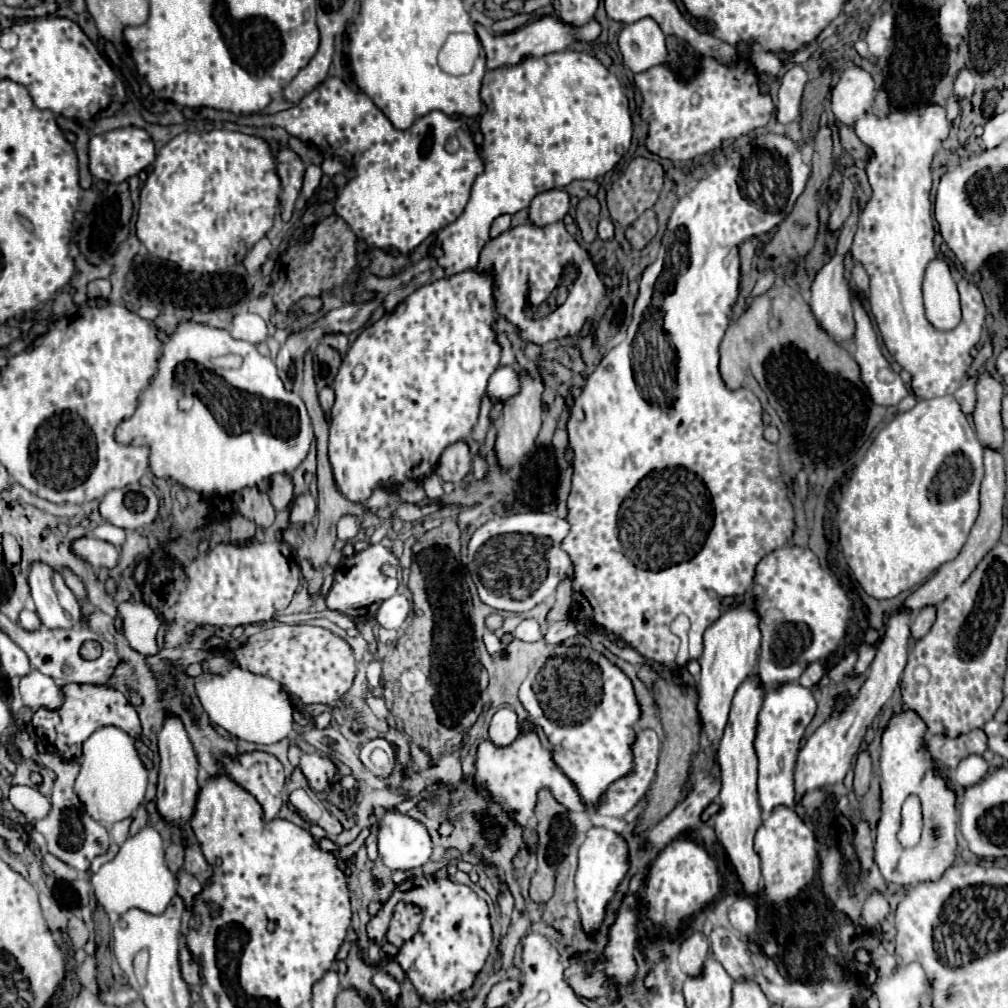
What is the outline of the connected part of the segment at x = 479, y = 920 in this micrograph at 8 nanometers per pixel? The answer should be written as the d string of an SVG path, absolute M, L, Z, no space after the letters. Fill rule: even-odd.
M450 877L406 879L394 889L390 899L382 905L382 909L370 919L368 935L374 943L380 945L384 941L388 919L392 917L392 911L398 901L422 905L422 909L426 909L426 917L422 919L418 933L408 943L404 943L396 955L396 961L402 965L404 973L414 983L418 995L424 1001L434 1003L454 997L468 989L474 983L476 973L482 969L492 945L492 929L486 901L480 899L470 887L450 881Z

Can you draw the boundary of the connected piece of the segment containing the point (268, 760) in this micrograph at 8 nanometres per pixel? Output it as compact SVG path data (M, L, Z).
M262 751L244 753L236 757L222 759L226 775L230 775L240 787L256 797L264 809L264 819L272 821L278 817L284 803L284 769L282 763Z

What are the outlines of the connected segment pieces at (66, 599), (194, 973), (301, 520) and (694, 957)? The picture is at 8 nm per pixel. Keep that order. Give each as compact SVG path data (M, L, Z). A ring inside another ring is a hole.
M34 563L28 583L40 621L46 627L66 629L80 623L80 603L56 569L46 563Z
M182 945L179 953L180 967L182 967L182 977L184 981L194 987L194 985L202 985L202 975L200 975L200 965L192 959L192 953Z
M304 493L294 499L290 509L290 525L304 525L316 517L316 499L310 493Z
M698 931L698 933L688 935L682 941L680 953L678 953L678 963L684 973L696 975L696 971L700 971L700 963L704 963L704 959L706 959L706 955L708 955L708 937Z

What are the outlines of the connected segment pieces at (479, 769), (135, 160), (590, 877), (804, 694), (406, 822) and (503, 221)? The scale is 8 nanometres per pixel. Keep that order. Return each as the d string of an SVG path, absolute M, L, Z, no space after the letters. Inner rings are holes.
M534 731L522 733L508 747L496 747L492 741L480 743L474 781L476 781L476 785L486 787L492 793L492 797L496 801L500 801L506 809L512 809L516 813L516 821L522 827L534 815L536 795L540 789L550 789L554 799L570 811L584 811L584 803L580 803L576 789L572 787L572 783L568 783L568 777L556 767L556 763L552 763L550 751L542 747L542 743Z
M120 127L114 131L106 131L102 135L94 135L90 139L88 157L90 157L92 177L100 181L108 181L108 183L124 183L130 177L144 171L148 165L152 165L156 151L154 151L154 141L148 135L148 131L138 129L138 127Z
M592 827L586 831L584 843L578 847L578 869L574 875L574 889L576 889L576 909L580 913L582 931L594 939L594 933L600 931L602 921L606 917L606 907L610 905L618 885L626 877L630 869L628 857L628 841L606 827Z
M782 683L768 691L764 697L764 707L760 709L760 731L756 733L756 755L760 761L758 767L758 797L764 817L768 817L776 807L786 805L790 809L794 803L794 761L800 749L806 727L816 715L814 691L802 687L800 683Z
M394 807L382 809L378 813L378 855L390 871L408 871L422 867L432 857L432 839L428 829L414 817L396 811Z
M500 215L500 219L496 219L496 223L492 223L490 237L496 239L496 237L500 237L502 233L506 233L508 229L510 229L510 215Z

